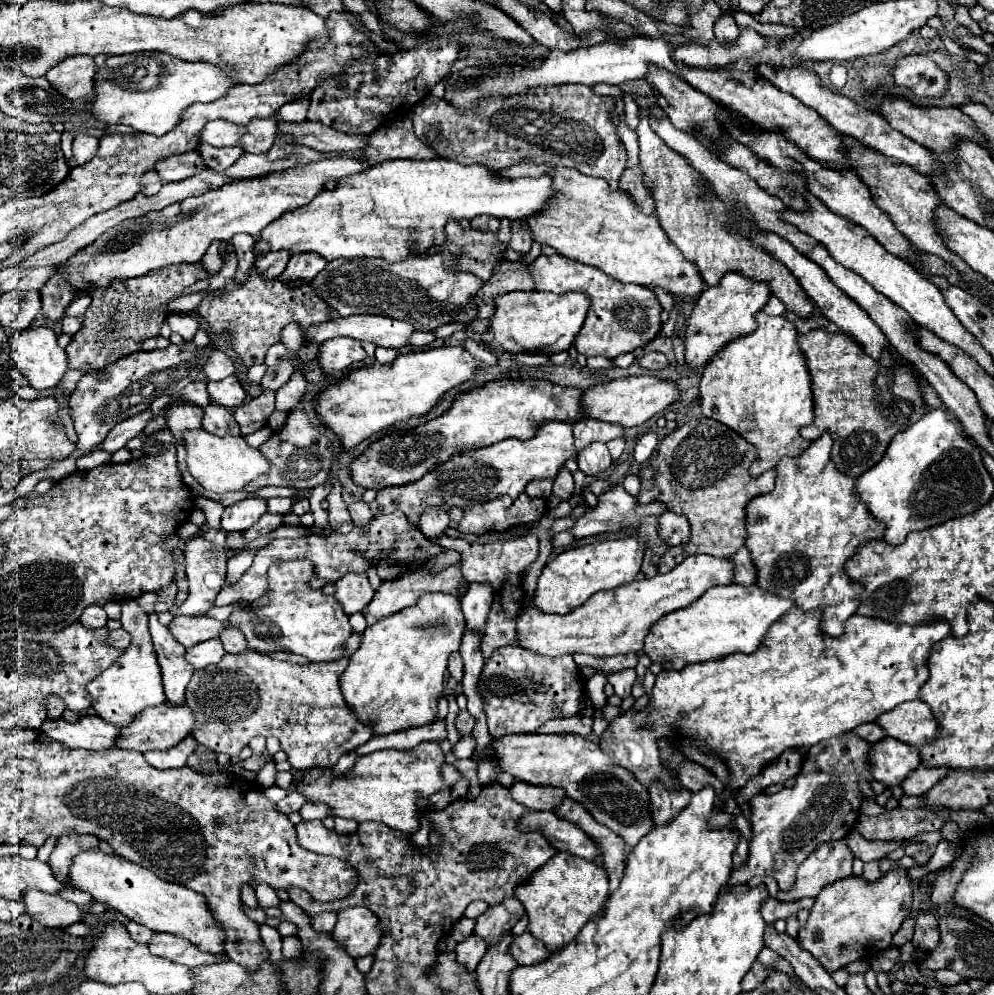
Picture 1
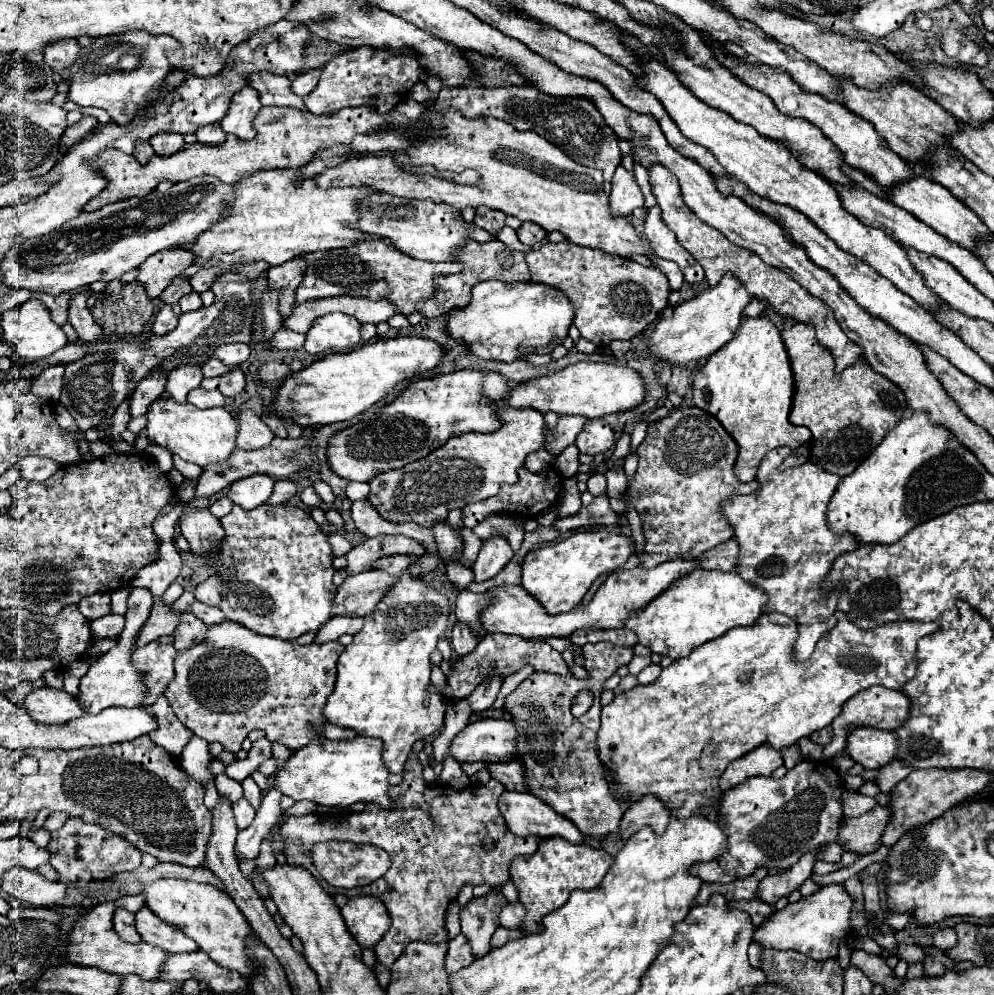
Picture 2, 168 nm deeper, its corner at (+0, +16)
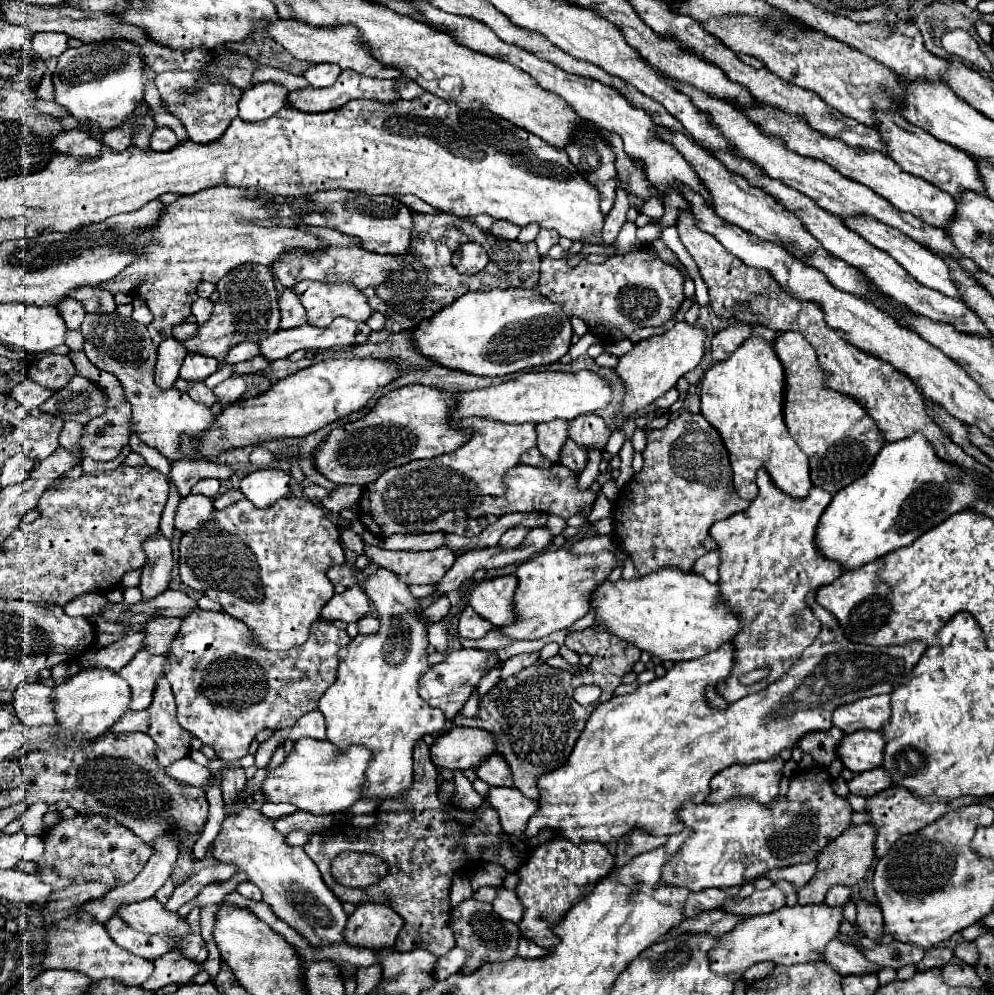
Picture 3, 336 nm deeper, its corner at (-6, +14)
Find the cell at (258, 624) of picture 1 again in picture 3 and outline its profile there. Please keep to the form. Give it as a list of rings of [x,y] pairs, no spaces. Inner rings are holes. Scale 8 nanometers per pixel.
[[[244,498],[244,500],[240,500],[240,502],[236,502],[236,504],[228,506],[228,508],[224,508],[224,510],[214,510],[214,514],[206,522],[206,526],[202,524],[202,528],[198,528],[198,530],[186,532],[182,536],[182,542],[180,542],[180,578],[182,578],[182,582],[188,588],[200,590],[206,596],[210,596],[212,600],[220,602],[222,608],[224,608],[224,612],[230,614],[232,618],[236,618],[240,622],[246,622],[250,626],[250,630],[254,632],[256,642],[262,644],[264,648],[270,648],[270,650],[288,650],[292,646],[300,646],[300,644],[306,642],[306,636],[310,634],[312,624],[320,620],[322,606],[334,596],[334,584],[326,578],[326,570],[330,570],[330,566],[336,566],[336,564],[344,564],[344,552],[342,552],[342,546],[340,546],[338,526],[322,512],[320,506],[316,506],[314,502],[310,502],[306,498],[282,498],[282,500],[278,500],[276,504],[272,504],[270,508],[264,508],[264,510],[254,508],[254,504],[250,504]]]

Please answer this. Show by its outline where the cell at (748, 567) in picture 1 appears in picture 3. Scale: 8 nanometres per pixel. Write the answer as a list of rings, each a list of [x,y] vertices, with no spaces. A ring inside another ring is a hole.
[[[718,550],[708,552],[706,556],[698,558],[692,572],[704,576],[708,582],[718,582]]]

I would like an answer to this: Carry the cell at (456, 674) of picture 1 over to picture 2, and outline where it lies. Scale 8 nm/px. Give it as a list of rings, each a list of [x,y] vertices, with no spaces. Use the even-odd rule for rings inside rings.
[[[456,620],[454,628],[452,628],[450,642],[452,642],[452,648],[456,650],[456,654],[464,656],[464,654],[472,652],[472,648],[476,648],[476,644],[480,642],[480,636],[476,636],[476,632],[472,632],[468,624]]]

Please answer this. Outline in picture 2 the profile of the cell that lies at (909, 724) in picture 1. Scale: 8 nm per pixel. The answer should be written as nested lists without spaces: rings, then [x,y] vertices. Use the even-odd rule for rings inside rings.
[[[868,688],[868,692],[860,692],[860,694],[852,696],[852,700],[848,700],[848,704],[844,704],[840,716],[836,716],[836,720],[832,722],[834,738],[824,748],[824,752],[826,752],[824,760],[830,762],[832,756],[836,756],[836,752],[844,750],[850,726],[870,726],[870,728],[880,728],[880,730],[896,730],[896,726],[902,726],[904,720],[908,720],[908,712],[910,712],[910,700],[902,692],[892,692],[888,688]]]

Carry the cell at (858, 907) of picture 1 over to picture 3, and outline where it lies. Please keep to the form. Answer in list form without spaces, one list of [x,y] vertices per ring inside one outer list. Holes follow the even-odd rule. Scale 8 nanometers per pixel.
[[[812,904],[794,908],[784,906],[782,910],[750,916],[740,922],[732,932],[722,936],[722,942],[710,952],[710,968],[718,974],[742,974],[756,962],[774,962],[774,964],[800,964],[800,962],[818,962],[824,958],[826,944],[834,940],[844,920],[844,906],[828,906],[828,904]]]

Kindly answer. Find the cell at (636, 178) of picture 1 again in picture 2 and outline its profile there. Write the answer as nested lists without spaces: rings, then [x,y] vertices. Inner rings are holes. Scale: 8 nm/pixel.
[[[618,166],[612,178],[612,194],[610,194],[612,216],[628,216],[632,214],[634,208],[642,206],[644,206],[644,196],[640,192],[640,186],[624,166]]]

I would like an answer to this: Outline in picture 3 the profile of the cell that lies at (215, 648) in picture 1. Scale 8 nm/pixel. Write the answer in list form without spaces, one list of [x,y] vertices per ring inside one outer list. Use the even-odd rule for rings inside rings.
[[[158,616],[146,624],[146,642],[144,646],[152,654],[166,654],[170,652],[170,646],[178,634],[178,626],[182,624],[182,618],[164,618]]]

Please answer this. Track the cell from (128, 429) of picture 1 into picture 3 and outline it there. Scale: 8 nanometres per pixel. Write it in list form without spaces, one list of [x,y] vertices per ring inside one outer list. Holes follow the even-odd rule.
[[[166,338],[160,346],[158,346],[158,362],[156,362],[156,372],[154,372],[154,382],[158,388],[168,390],[174,386],[174,382],[178,380],[178,370],[184,362],[186,350],[182,346],[182,342],[174,340],[174,338]]]

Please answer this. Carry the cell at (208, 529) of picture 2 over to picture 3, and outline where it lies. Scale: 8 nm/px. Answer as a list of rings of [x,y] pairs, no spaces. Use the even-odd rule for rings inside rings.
[[[190,494],[180,500],[176,518],[174,518],[174,526],[180,532],[192,532],[192,530],[200,528],[204,522],[208,522],[212,512],[214,512],[214,506],[212,506],[210,498],[206,498],[202,494]]]

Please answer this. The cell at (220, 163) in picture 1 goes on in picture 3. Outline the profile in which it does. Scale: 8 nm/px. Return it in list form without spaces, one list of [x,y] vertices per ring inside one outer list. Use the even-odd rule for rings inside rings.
[[[174,72],[174,90],[170,88],[170,112],[186,126],[186,132],[192,142],[206,144],[206,142],[214,142],[216,138],[220,138],[222,132],[226,132],[226,126],[230,126],[230,122],[238,116],[238,98],[242,90],[232,84],[206,82],[202,90],[198,90],[198,94],[180,96],[184,88],[194,86],[196,78],[198,78],[196,72]]]

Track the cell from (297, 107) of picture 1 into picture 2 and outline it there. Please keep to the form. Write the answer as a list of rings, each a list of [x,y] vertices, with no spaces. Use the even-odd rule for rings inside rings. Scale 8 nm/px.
[[[320,68],[306,70],[306,72],[298,74],[298,76],[292,80],[292,90],[294,90],[294,94],[300,94],[300,96],[302,96],[302,94],[310,94],[310,92],[316,88],[316,84],[318,84],[320,74],[322,74]]]

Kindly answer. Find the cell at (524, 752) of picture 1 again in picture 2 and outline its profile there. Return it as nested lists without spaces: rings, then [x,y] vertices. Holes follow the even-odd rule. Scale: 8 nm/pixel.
[[[482,718],[470,722],[450,744],[450,756],[464,762],[506,762],[514,756],[516,728],[510,720]]]

